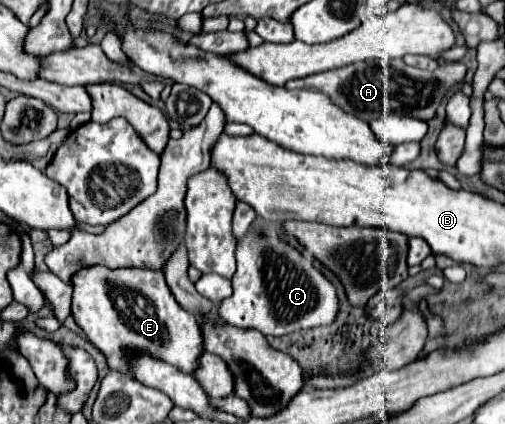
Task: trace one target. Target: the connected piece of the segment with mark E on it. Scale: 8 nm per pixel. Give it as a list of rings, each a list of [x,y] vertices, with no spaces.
[[[101,265],[87,267],[75,273],[73,277],[73,317],[75,323],[85,331],[87,339],[105,355],[109,369],[123,371],[123,375],[131,375],[131,367],[127,367],[127,359],[123,355],[127,351],[151,351],[151,355],[179,367],[183,373],[193,375],[195,359],[203,355],[203,331],[197,319],[183,311],[179,303],[175,303],[175,297],[171,295],[171,289],[167,287],[167,281],[163,279],[161,271],[151,269],[107,269]]]

